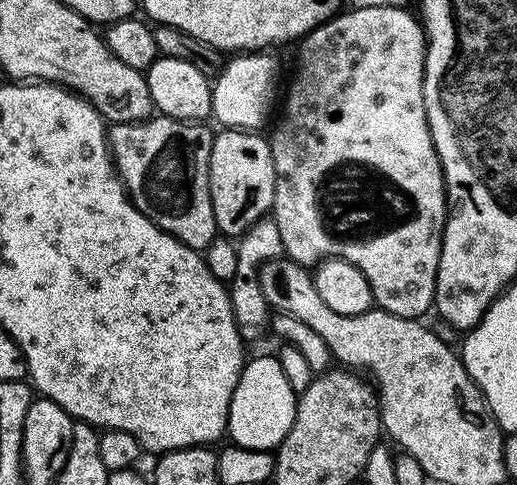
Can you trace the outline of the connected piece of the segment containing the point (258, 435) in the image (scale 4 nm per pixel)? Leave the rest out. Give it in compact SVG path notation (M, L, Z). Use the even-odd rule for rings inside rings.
M278 356L255 357L244 364L241 375L237 379L237 387L233 391L233 399L229 407L227 416L226 436L234 444L246 449L266 449L274 451L279 448L279 444L289 435L289 427L293 427L295 418L295 406L297 404L297 394L293 387L289 387L289 379L285 379L285 374L281 371L281 363Z

